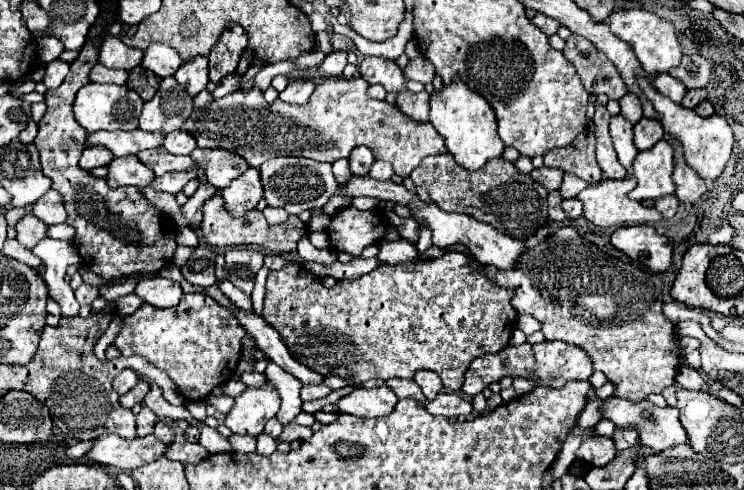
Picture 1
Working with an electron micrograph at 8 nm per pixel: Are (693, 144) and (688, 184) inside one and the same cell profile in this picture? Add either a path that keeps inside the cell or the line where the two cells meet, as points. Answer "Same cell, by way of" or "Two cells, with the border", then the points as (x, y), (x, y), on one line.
Two cells, with the border (665, 133), (671, 134), (681, 142), (681, 147), (684, 149), (684, 158), (688, 166), (708, 184)

